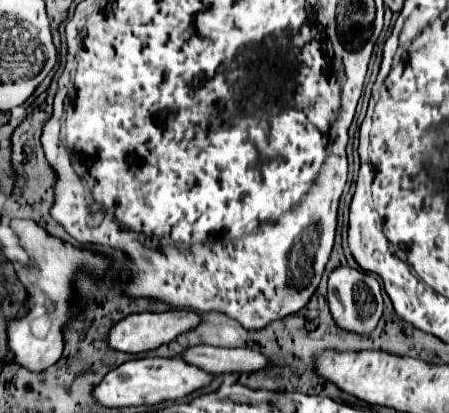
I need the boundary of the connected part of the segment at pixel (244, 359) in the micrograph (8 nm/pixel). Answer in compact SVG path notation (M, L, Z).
M191 346L181 352L181 358L197 368L203 368L209 374L217 372L255 372L267 366L267 358L259 352L253 350L227 350L227 348L217 348L217 346Z

